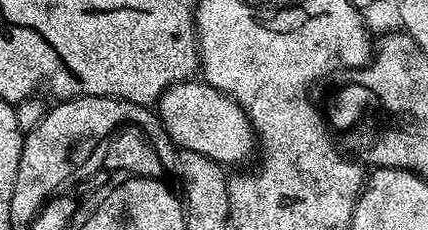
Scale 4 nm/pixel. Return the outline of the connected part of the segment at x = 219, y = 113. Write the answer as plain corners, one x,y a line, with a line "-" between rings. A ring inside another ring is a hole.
188,80
170,86
157,103
159,121
163,130
170,136
179,150
201,152
214,162
228,164
239,162
253,150
253,131
251,121
228,94
222,94
206,80

